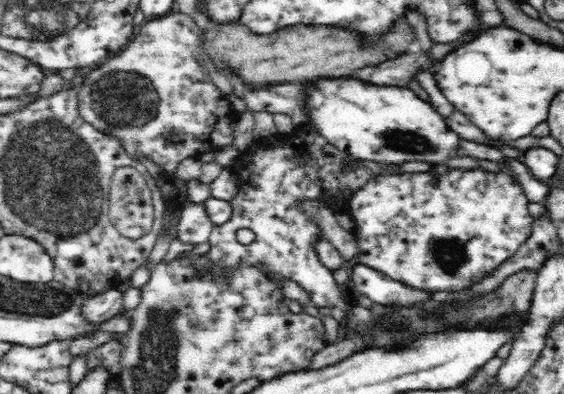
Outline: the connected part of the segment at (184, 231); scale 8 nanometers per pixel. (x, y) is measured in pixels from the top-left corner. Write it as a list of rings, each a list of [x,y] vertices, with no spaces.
[[[186,203],[177,225],[178,243],[200,245],[209,240],[213,223],[205,216],[201,203]]]

